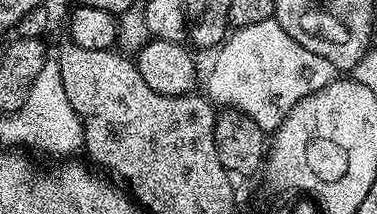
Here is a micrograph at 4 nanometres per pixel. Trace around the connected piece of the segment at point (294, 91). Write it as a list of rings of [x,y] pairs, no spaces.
[[[274,18],[233,29],[216,53],[218,54],[206,78],[207,97],[219,107],[240,110],[250,116],[266,134],[273,133],[281,126],[282,120],[293,110],[294,104],[335,81],[338,74],[330,60],[298,44]]]

